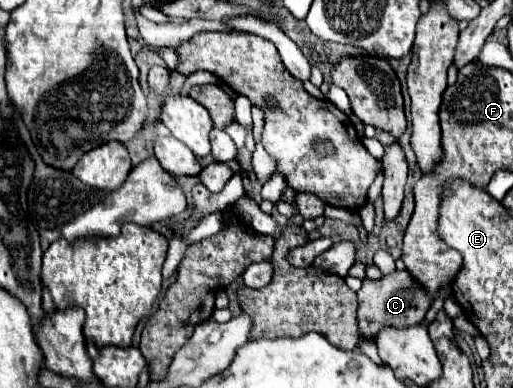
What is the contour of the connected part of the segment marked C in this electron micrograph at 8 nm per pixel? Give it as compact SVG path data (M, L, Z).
M396 270L388 276L382 276L380 280L364 278L362 288L358 290L358 326L360 326L360 332L366 338L374 338L378 334L378 330L386 328L386 326L420 324L424 320L424 314L428 312L430 304L440 294L450 296L450 284L444 284L438 292L430 294L428 290L424 290L424 286L418 280L414 280L412 274L408 274L408 270L402 270L402 272Z

